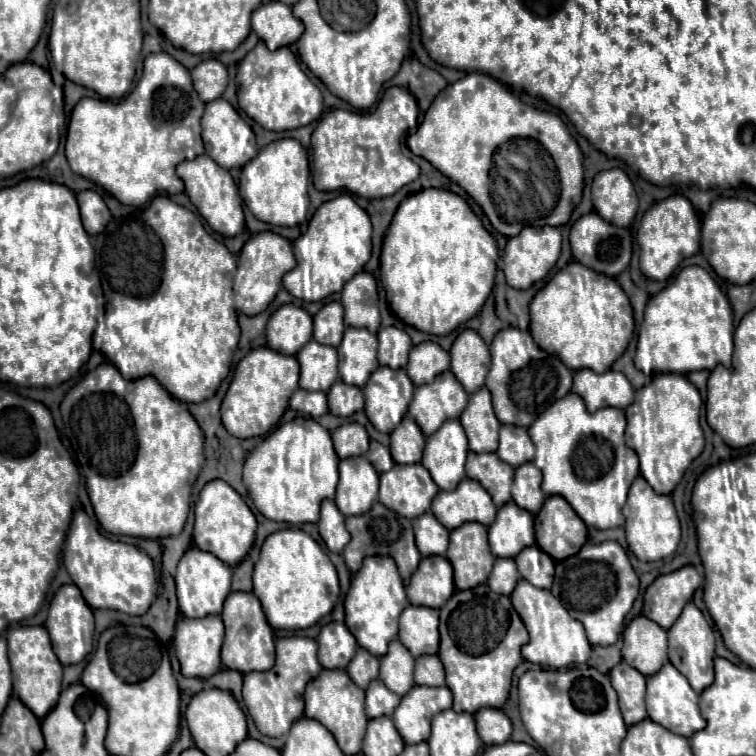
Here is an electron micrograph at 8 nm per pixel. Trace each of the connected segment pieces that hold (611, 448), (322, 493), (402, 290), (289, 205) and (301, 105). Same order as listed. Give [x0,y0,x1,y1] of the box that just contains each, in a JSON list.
[[529,392,639,530],[243,416,339,524],[381,188,497,334],[239,138,309,226],[237,42,323,130]]

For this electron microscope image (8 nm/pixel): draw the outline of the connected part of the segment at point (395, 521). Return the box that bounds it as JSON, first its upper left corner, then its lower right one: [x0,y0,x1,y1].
[343,502,421,584]

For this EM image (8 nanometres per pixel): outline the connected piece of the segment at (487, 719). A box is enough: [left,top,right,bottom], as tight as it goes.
[475,708,511,744]

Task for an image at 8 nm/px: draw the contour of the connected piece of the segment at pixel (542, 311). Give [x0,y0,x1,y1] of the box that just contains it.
[529,262,633,372]

